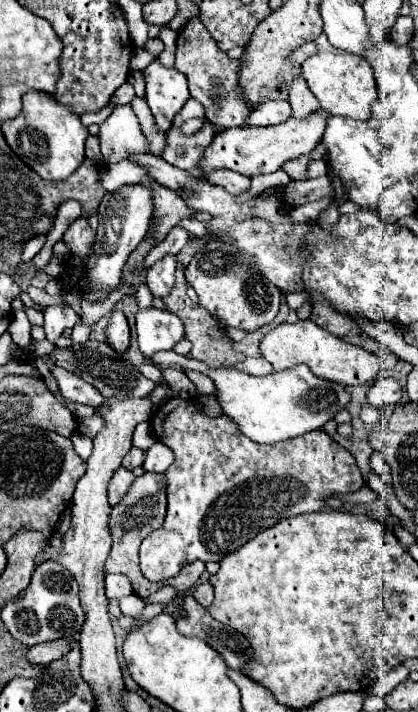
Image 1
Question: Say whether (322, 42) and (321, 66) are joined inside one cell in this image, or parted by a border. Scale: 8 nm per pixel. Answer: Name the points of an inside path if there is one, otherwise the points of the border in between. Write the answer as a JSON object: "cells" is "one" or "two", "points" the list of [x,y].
{"cells":"one","points":[[324,54]]}

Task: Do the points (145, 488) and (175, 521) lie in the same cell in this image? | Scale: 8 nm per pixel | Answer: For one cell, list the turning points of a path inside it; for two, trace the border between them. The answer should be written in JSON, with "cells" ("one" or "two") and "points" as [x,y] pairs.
{"cells":"two","points":[[164,474],[166,477],[167,498],[166,517],[162,528],[153,531],[148,537],[143,539],[140,546],[139,562]]}

